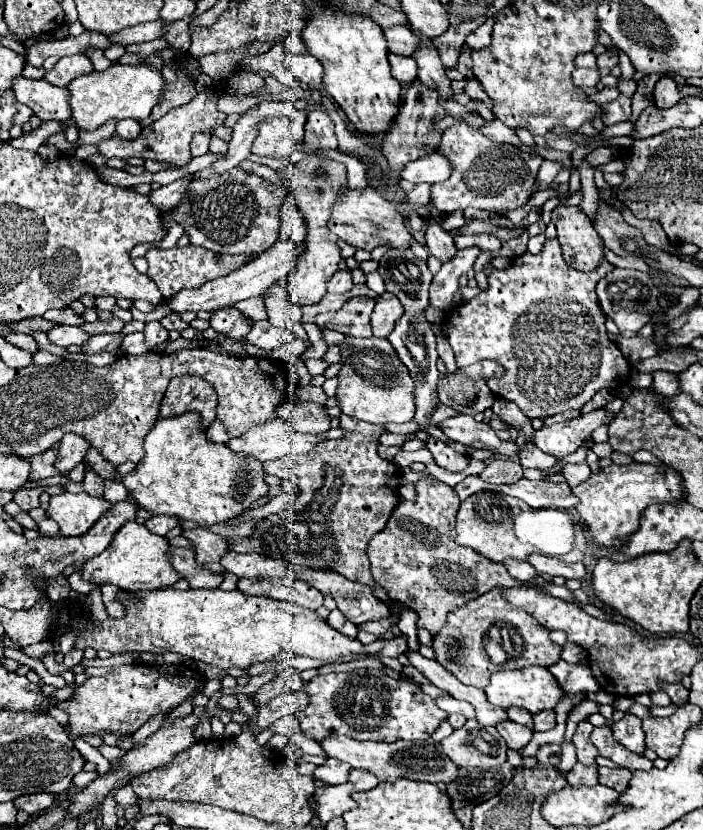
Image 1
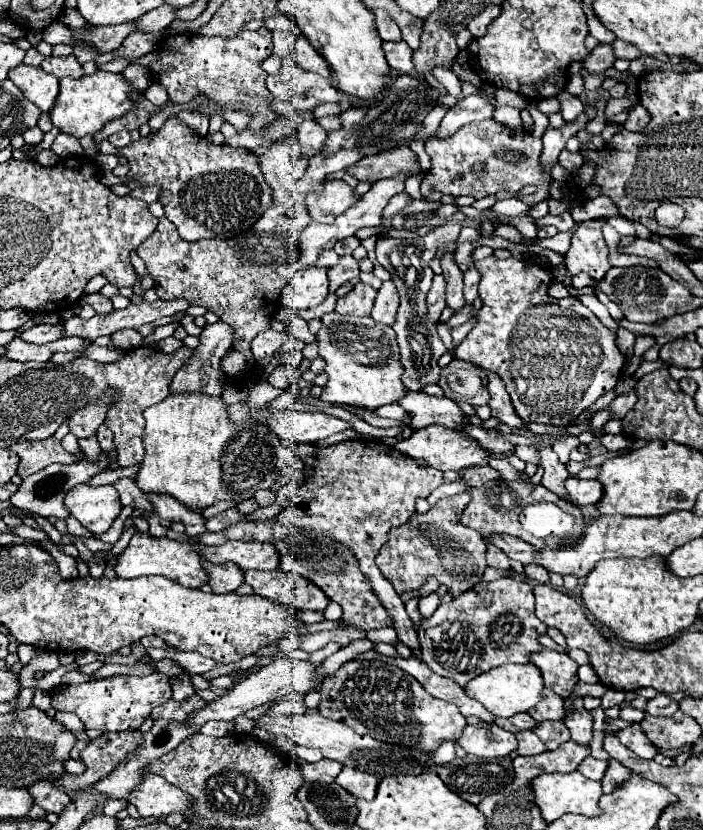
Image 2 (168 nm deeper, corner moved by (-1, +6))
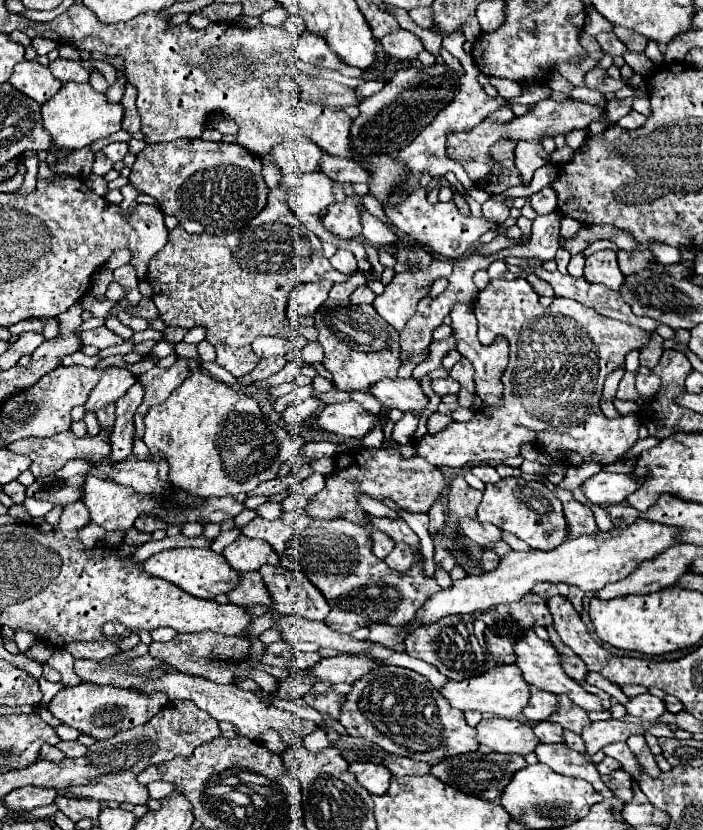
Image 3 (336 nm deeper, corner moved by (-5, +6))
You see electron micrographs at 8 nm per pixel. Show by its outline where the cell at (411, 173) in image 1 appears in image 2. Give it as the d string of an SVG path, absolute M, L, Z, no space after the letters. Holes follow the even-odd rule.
M397 147L379 155L367 155L355 165L345 169L345 173L355 177L357 181L369 181L369 183L375 183L401 171L413 171L415 175L421 173L417 155L409 147Z

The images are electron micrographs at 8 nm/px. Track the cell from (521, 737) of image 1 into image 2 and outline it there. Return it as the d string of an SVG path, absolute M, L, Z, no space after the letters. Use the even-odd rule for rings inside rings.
M519 731L517 741L519 741L519 749L517 749L519 755L539 755L547 751L545 743L533 731Z

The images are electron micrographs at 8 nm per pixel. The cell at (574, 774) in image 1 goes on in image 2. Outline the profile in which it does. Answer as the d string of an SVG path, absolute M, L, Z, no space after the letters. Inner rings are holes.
M591 755L579 765L579 771L581 771L587 779L595 779L595 781L601 781L605 769L607 769L607 761L599 761L599 759L591 757Z

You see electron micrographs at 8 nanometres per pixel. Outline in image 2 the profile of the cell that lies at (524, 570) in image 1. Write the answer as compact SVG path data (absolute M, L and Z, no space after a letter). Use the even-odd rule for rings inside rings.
M495 545L487 547L487 565L493 569L509 569L509 559L501 553L501 549L497 549Z

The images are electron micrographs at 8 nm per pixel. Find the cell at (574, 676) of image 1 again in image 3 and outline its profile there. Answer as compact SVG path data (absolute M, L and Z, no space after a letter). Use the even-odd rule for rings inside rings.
M527 631L525 637L515 645L515 655L517 655L517 667L523 671L525 681L529 681L531 685L535 685L537 689L555 693L555 695L569 695L569 699L577 705L581 705L585 711L601 711L601 699L589 691L585 691L573 677L569 677L561 665L561 655L557 653L557 649L553 647L551 641L541 641L535 631Z

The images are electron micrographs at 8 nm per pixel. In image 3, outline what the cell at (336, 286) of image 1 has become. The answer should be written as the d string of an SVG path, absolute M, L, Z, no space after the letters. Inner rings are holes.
M339 249L329 261L331 261L331 265L333 265L339 273L343 273L343 275L353 275L353 273L357 271L357 259L355 259L355 255L353 255L351 251Z

